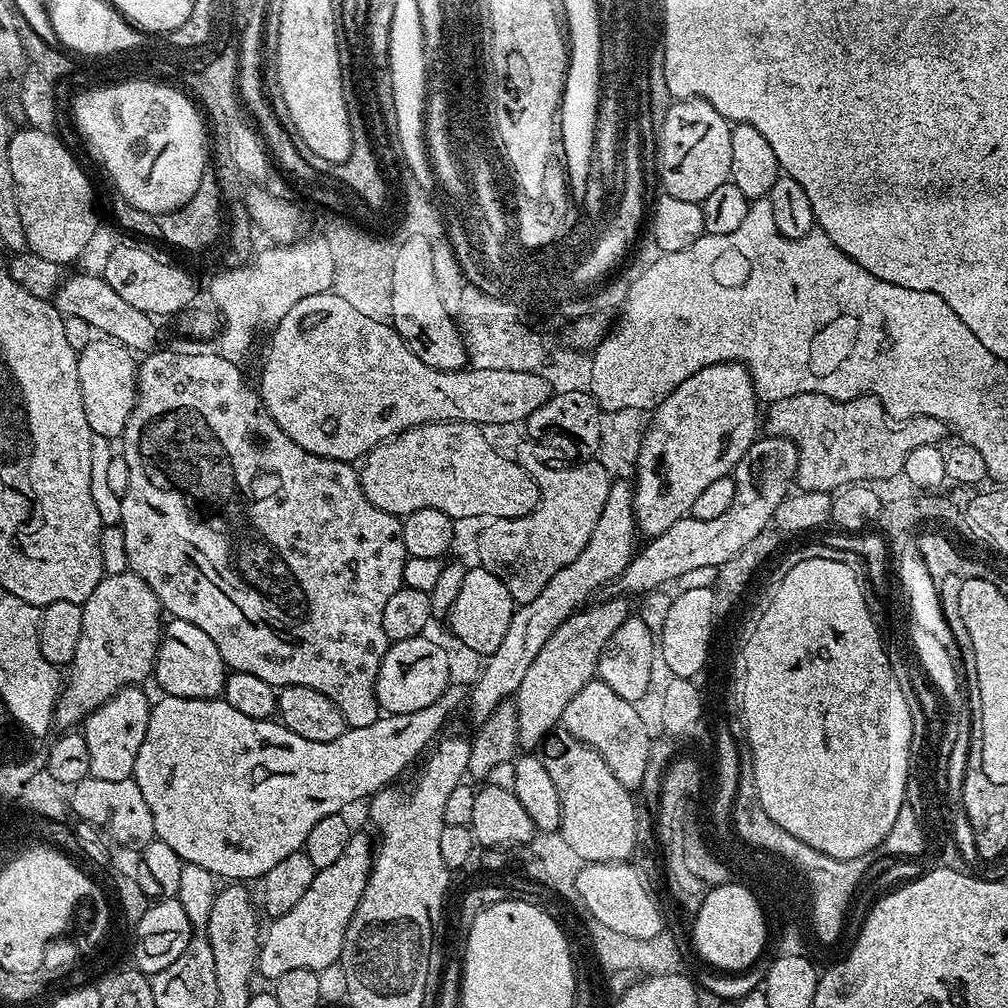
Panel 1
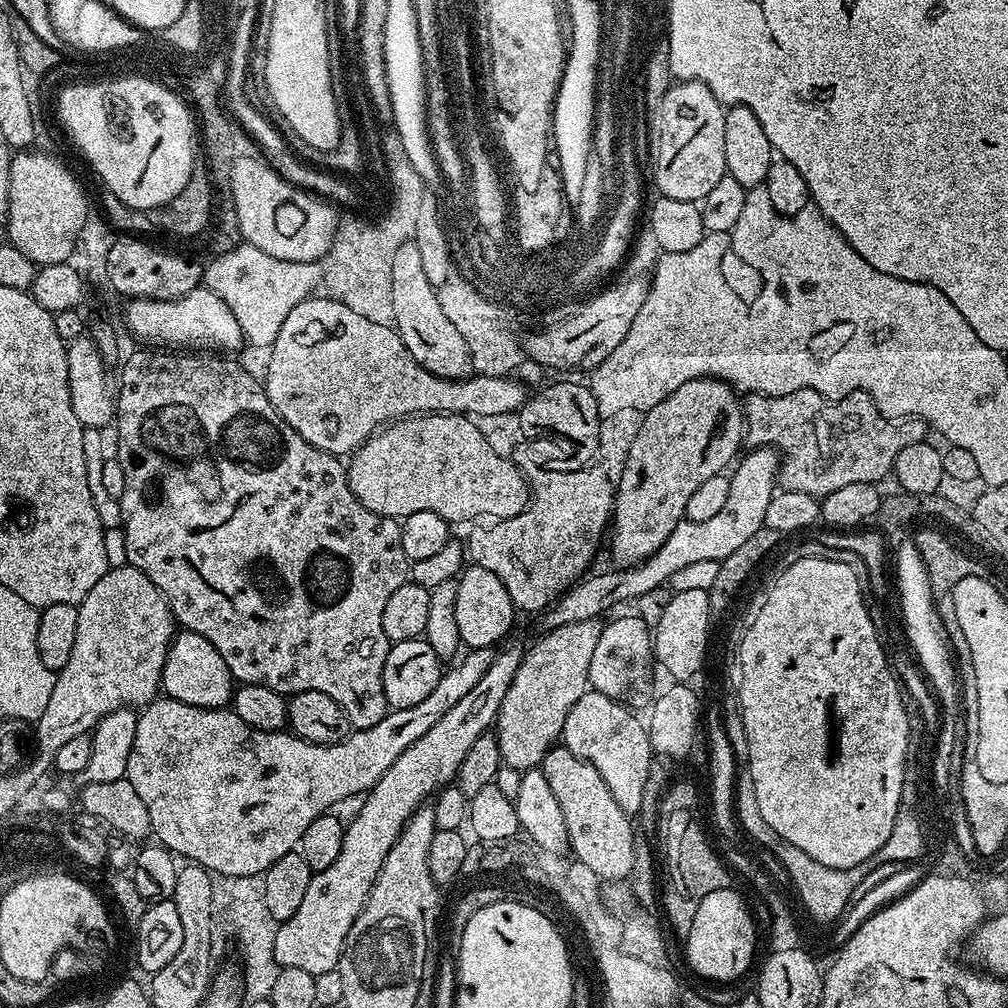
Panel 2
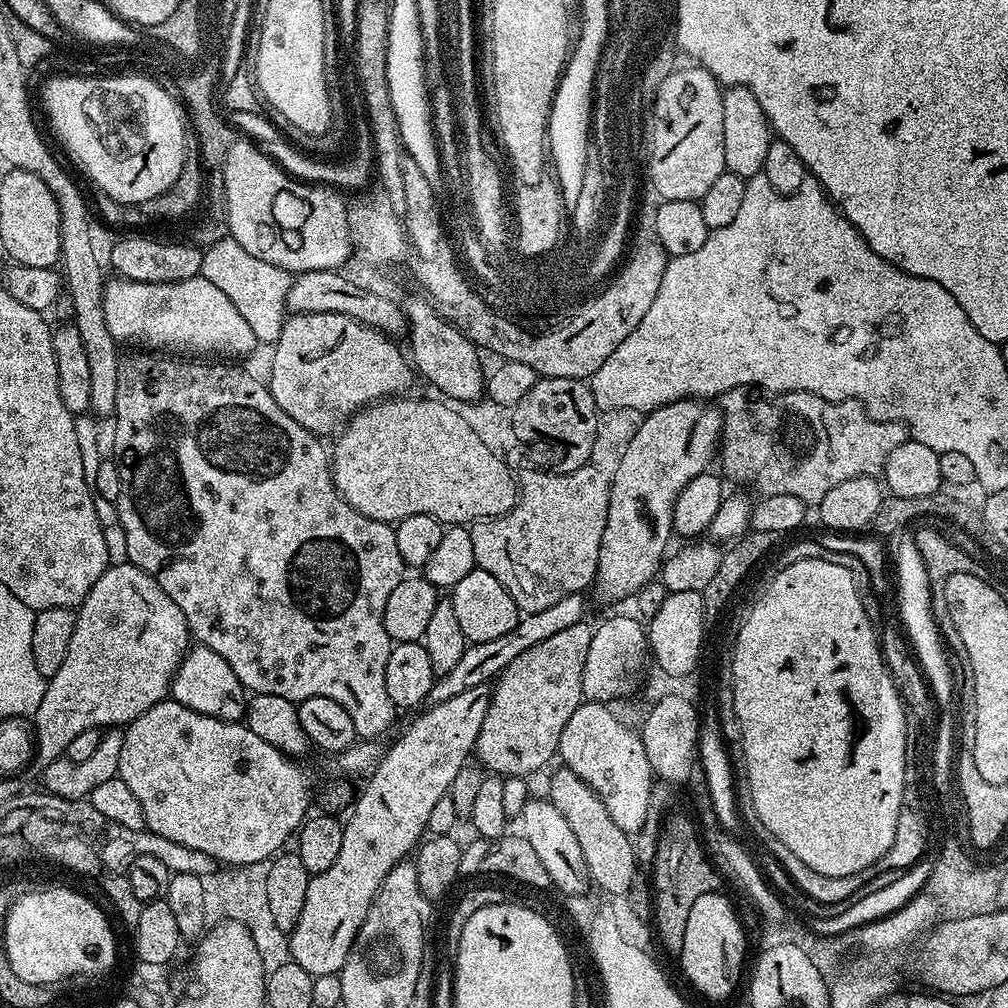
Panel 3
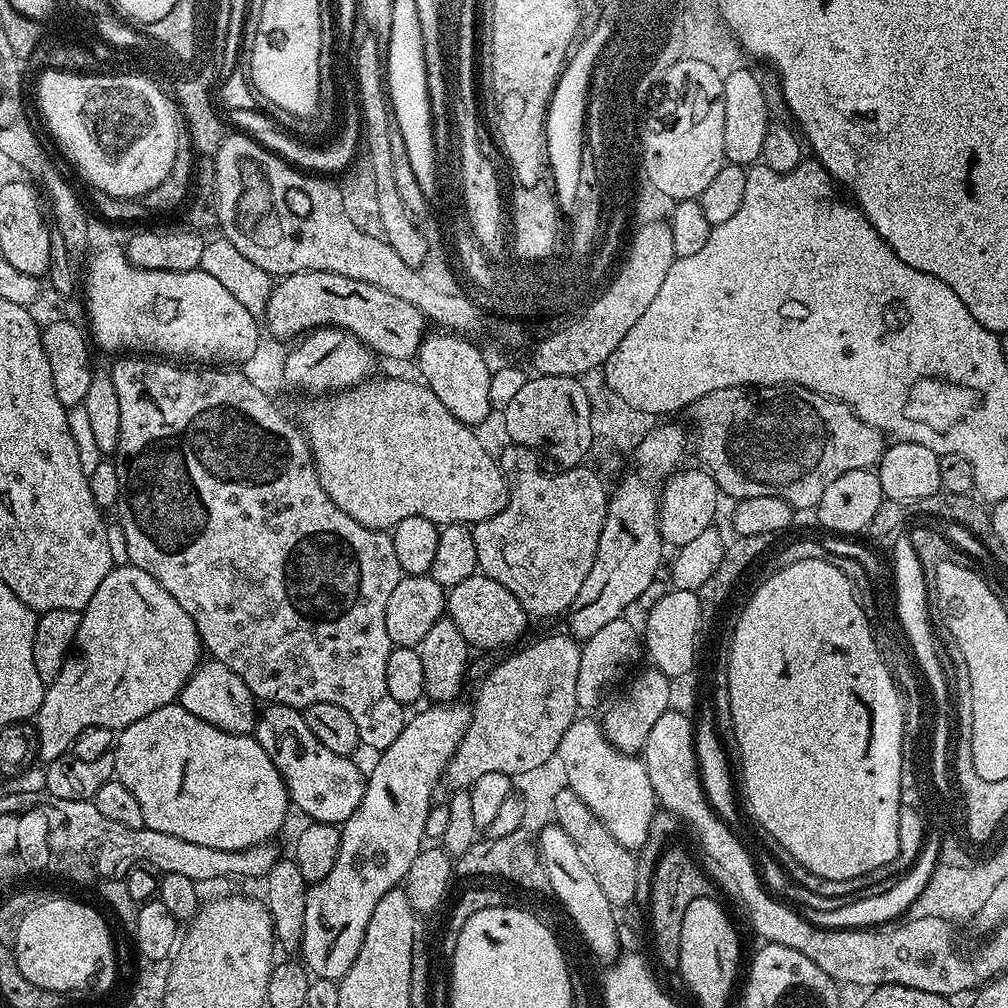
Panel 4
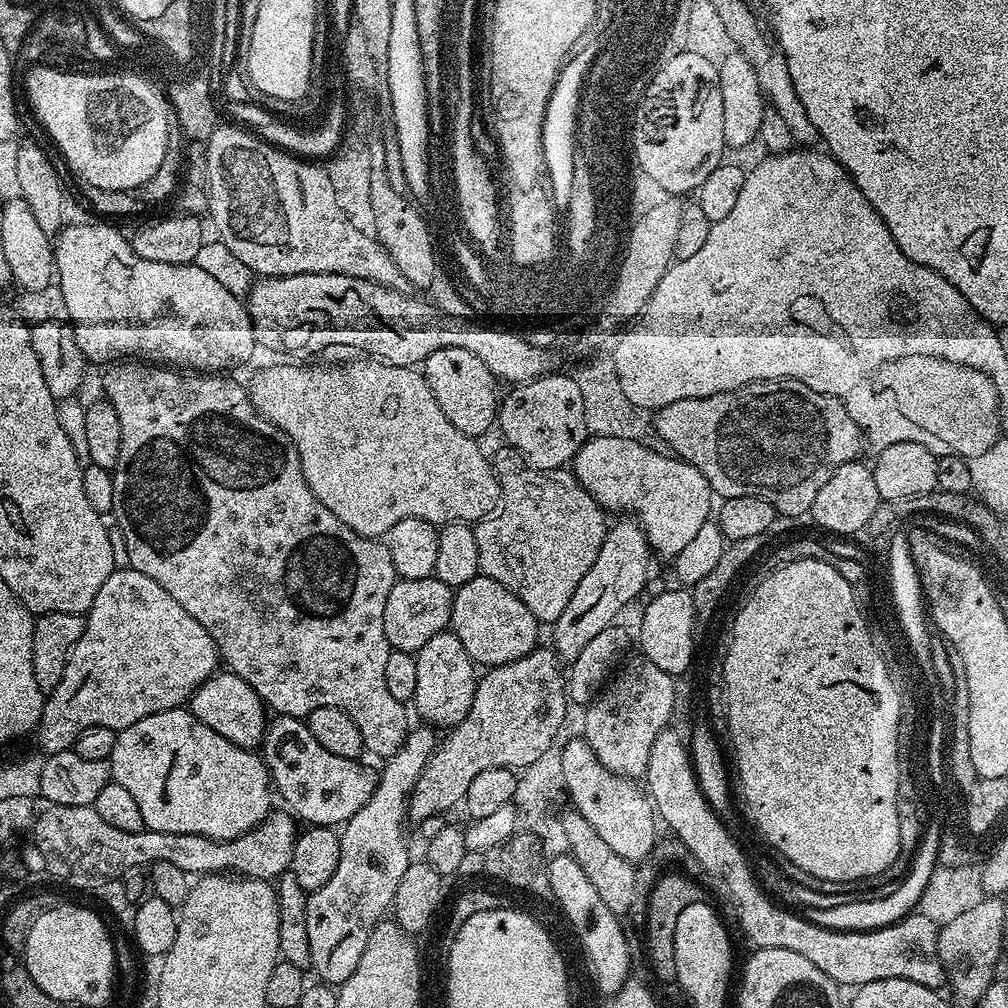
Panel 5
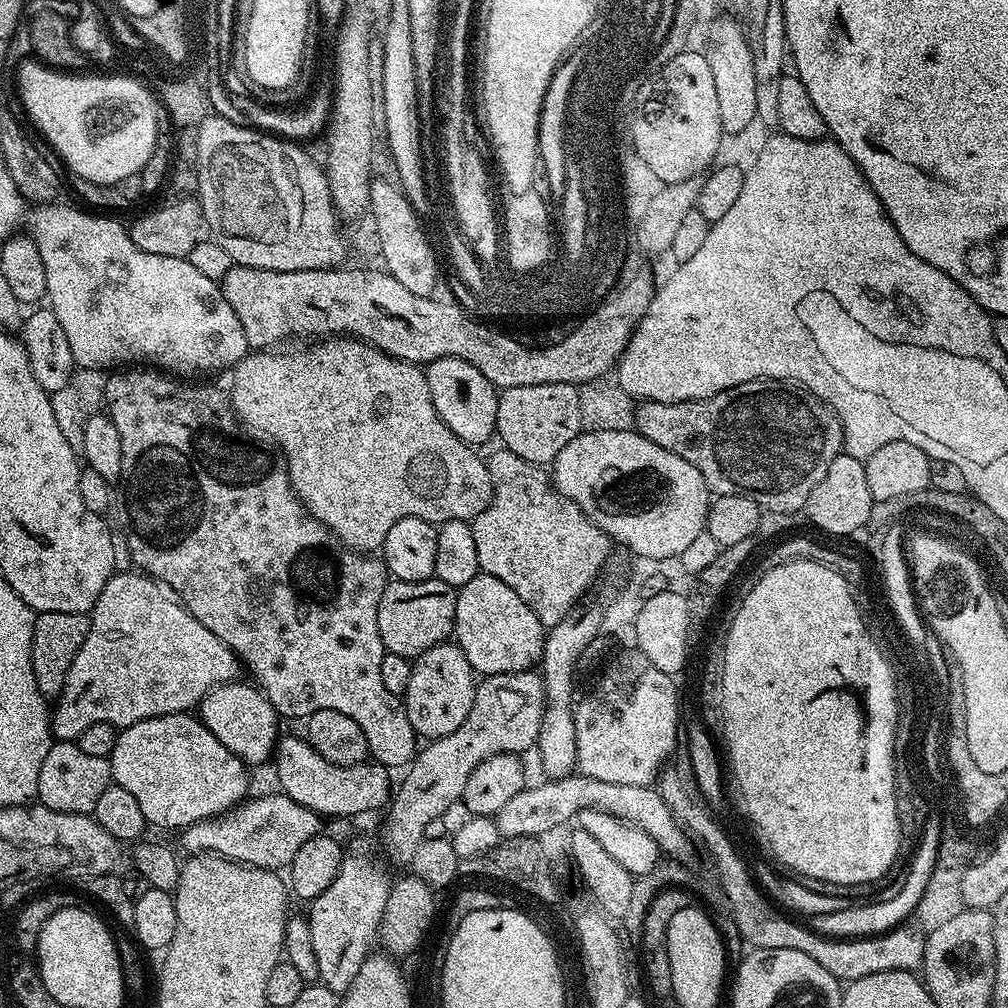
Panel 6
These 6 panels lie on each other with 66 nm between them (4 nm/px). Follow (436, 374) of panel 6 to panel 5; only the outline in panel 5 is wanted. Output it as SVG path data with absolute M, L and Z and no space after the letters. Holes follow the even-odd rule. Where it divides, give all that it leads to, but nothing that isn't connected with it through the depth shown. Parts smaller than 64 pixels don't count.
M457 348L434 350L422 362L422 371L438 406L442 406L442 414L446 414L448 421L458 426L462 434L475 438L497 423L497 381L490 374L490 370L486 370L486 365L478 358L474 358L474 354L470 354L470 350Z

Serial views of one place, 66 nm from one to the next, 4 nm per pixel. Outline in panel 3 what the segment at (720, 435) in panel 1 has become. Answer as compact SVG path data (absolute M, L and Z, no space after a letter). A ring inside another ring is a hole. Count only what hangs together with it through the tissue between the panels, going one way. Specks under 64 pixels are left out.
M704 398L675 400L666 406L655 408L653 412L647 413L647 415L643 417L641 426L635 431L634 438L631 438L630 444L626 446L626 452L621 456L618 470L615 471L610 481L610 506L606 514L606 530L602 530L602 546L598 550L598 566L596 567L596 578L594 581L594 589L596 588L597 594L600 595L602 599L624 600L627 596L629 596L629 598L635 597L641 588L647 588L649 584L657 579L658 573L661 571L662 561L669 551L668 539L673 539L674 536L672 515L674 514L674 506L676 505L678 494L682 494L684 487L694 478L698 478L698 474L709 471L710 465L708 465L708 463L710 463L711 460L713 463L718 456L720 432L722 429L724 429L724 419L722 418L719 407Z

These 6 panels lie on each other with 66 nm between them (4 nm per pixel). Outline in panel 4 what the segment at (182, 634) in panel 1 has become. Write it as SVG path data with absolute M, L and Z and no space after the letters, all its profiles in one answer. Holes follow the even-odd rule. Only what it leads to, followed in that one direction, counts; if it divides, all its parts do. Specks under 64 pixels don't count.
M211 658L205 659L196 667L196 673L186 682L186 686L180 691L178 702L194 718L202 718L202 722L210 722L210 726L218 726L218 730L238 734L249 735L256 727L258 715L258 701L251 690L222 662Z

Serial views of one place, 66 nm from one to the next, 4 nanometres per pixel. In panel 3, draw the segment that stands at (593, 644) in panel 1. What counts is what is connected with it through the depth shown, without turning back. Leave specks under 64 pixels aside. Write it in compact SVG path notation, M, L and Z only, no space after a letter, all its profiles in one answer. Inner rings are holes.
M581 622L569 626L567 630L546 638L546 642L538 642L538 646L530 646L530 650L518 654L506 670L502 670L490 688L490 699L486 718L482 718L480 737L476 740L475 751L480 752L479 763L489 773L501 778L509 776L531 777L531 772L544 768L553 759L557 759L560 751L562 730L566 730L566 722L570 722L570 714L578 710L584 700L582 690L582 670L586 663L587 650L590 648L593 625Z

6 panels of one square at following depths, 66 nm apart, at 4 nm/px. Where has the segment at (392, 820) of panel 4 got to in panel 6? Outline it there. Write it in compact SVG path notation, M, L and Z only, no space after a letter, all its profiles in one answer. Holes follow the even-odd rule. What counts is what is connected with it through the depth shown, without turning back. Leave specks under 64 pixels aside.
M356 836L347 841L338 878L334 878L330 887L311 901L309 908L312 909L306 912L314 955L318 957L319 983L338 994L347 992L354 978L358 978L362 962L366 962L373 951L382 922L382 910L386 910L390 879L376 861L376 848L378 852L377 841L375 844L368 836Z

